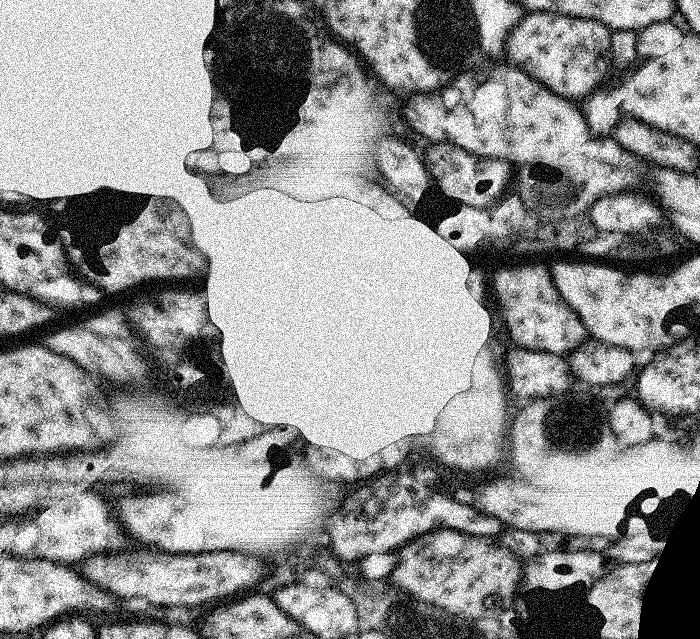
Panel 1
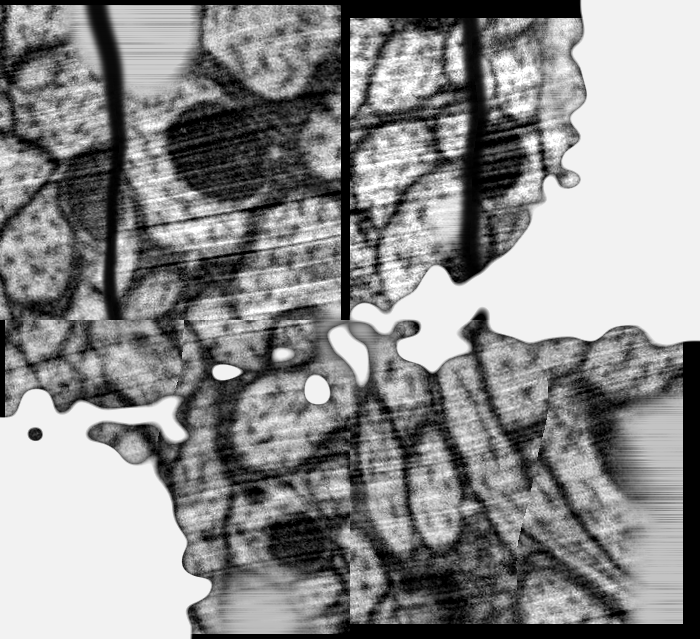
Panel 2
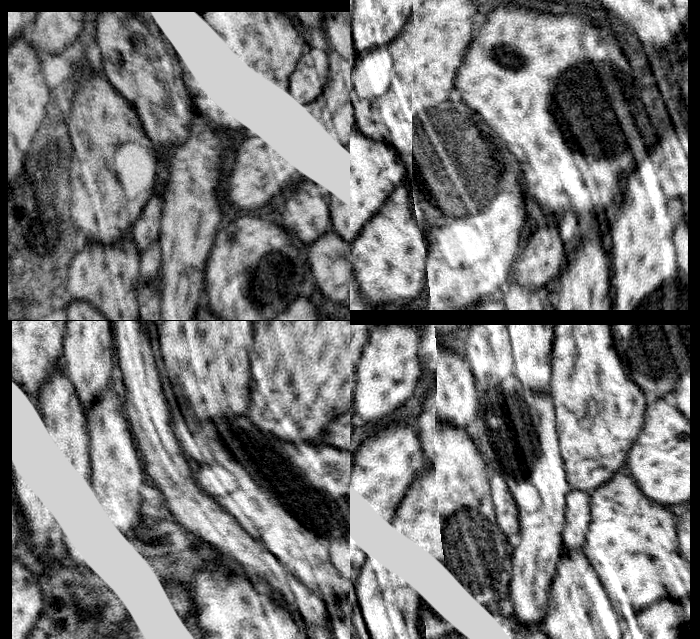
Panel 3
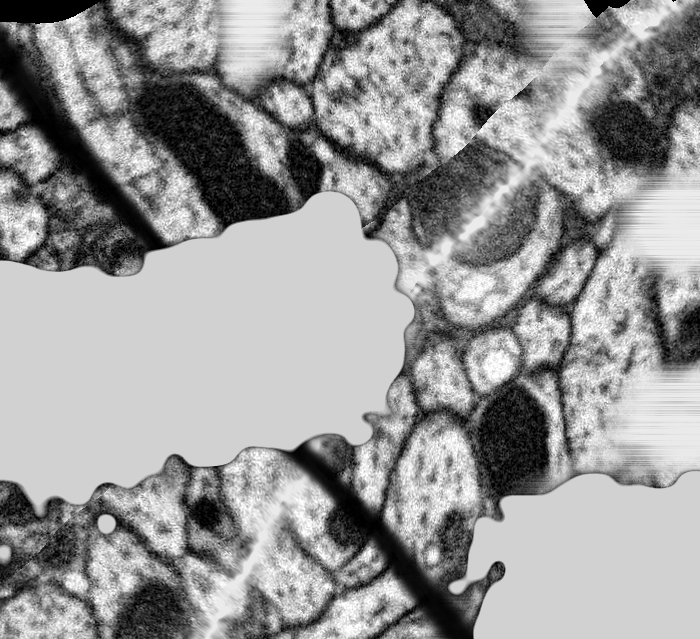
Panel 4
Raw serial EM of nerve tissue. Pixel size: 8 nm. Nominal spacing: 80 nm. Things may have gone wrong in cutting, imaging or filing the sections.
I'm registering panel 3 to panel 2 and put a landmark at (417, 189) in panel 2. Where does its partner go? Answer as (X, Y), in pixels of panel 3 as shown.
(407, 515)

